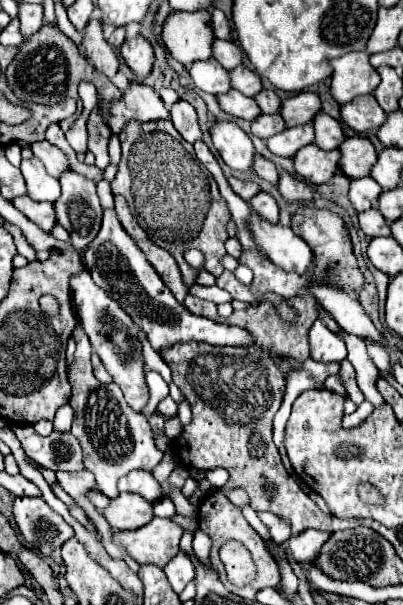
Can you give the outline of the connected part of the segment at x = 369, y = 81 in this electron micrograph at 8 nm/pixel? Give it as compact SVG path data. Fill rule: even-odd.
M353 51L343 57L331 59L331 95L339 105L353 101L357 95L373 93L379 85L379 73L369 63L365 51Z

